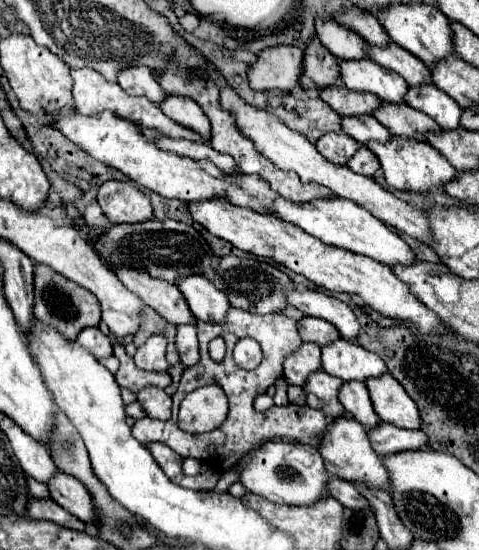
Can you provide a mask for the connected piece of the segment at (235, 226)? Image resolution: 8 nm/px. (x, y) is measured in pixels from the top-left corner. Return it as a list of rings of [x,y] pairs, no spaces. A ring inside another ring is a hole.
[[[215,196],[209,200],[197,200],[187,204],[187,208],[195,222],[203,224],[213,236],[231,242],[239,250],[263,258],[273,258],[275,262],[281,262],[289,270],[303,274],[313,284],[325,290],[357,294],[363,298],[367,306],[377,310],[381,316],[395,318],[405,324],[409,322],[415,326],[419,334],[447,334],[447,326],[441,322],[441,318],[435,316],[435,312],[431,312],[419,300],[415,300],[409,286],[397,278],[391,266],[385,266],[375,260],[367,260],[363,256],[355,256],[353,252],[331,248],[329,244],[323,244],[315,236],[303,232],[299,226],[279,220],[275,214],[257,214],[251,208],[241,208],[231,204],[227,198]]]

